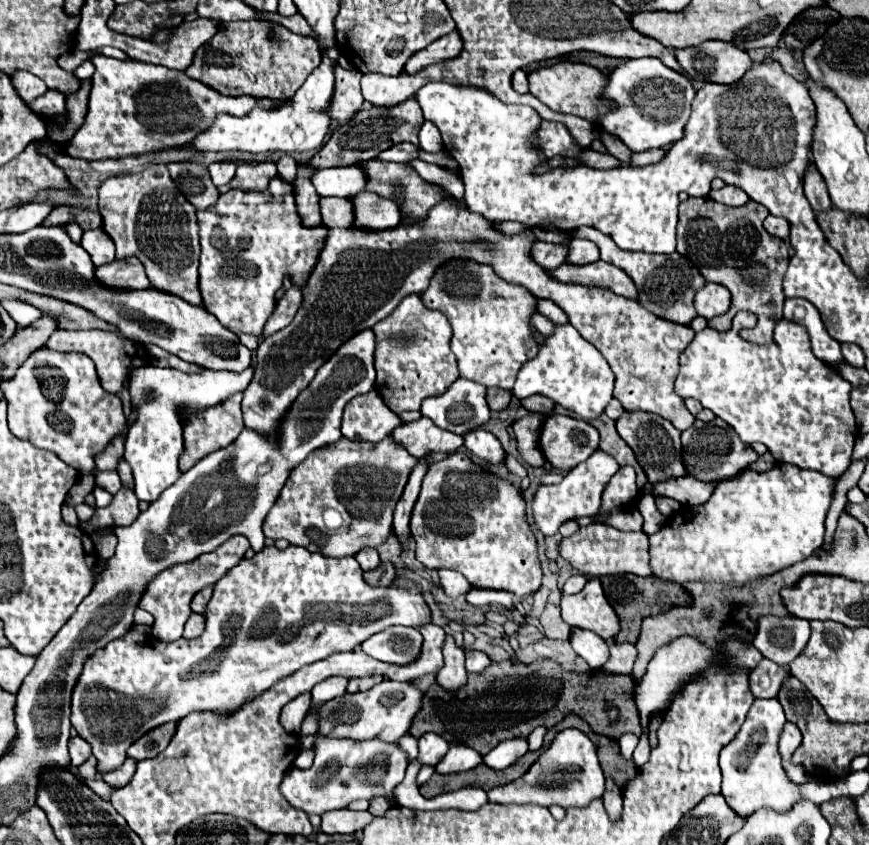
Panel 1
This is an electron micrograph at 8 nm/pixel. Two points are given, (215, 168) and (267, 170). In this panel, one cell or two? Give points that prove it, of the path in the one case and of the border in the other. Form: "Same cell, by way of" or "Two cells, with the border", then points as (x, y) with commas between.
Two cells, with the border (220, 189), (223, 188), (223, 186), (226, 186), (228, 183), (230, 183), (230, 181), (232, 181), (237, 171), (238, 162)

